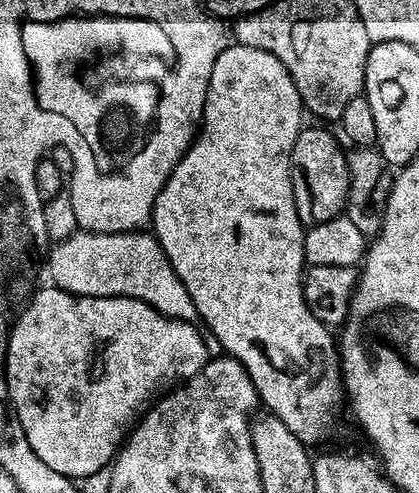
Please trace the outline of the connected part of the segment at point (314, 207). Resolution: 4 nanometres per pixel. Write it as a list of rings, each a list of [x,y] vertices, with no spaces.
[[[301,128],[298,139],[294,139],[292,186],[294,207],[298,207],[298,219],[306,227],[311,227],[319,221],[334,219],[345,212],[348,204],[348,154],[345,146],[336,142],[337,134],[328,130],[331,128],[308,128]]]

